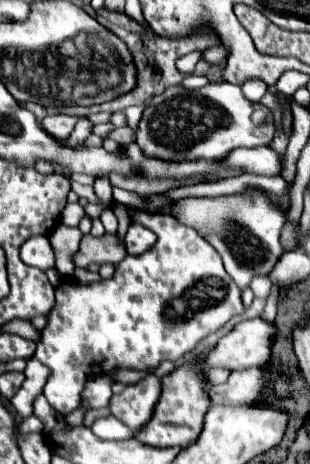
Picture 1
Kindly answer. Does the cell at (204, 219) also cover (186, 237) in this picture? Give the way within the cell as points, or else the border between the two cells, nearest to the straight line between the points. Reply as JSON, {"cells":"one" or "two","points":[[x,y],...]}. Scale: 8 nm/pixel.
{"cells":"two","points":[[163,211],[174,215],[182,224],[197,230],[203,235],[216,249],[216,252],[220,254],[226,272],[241,291]]}

